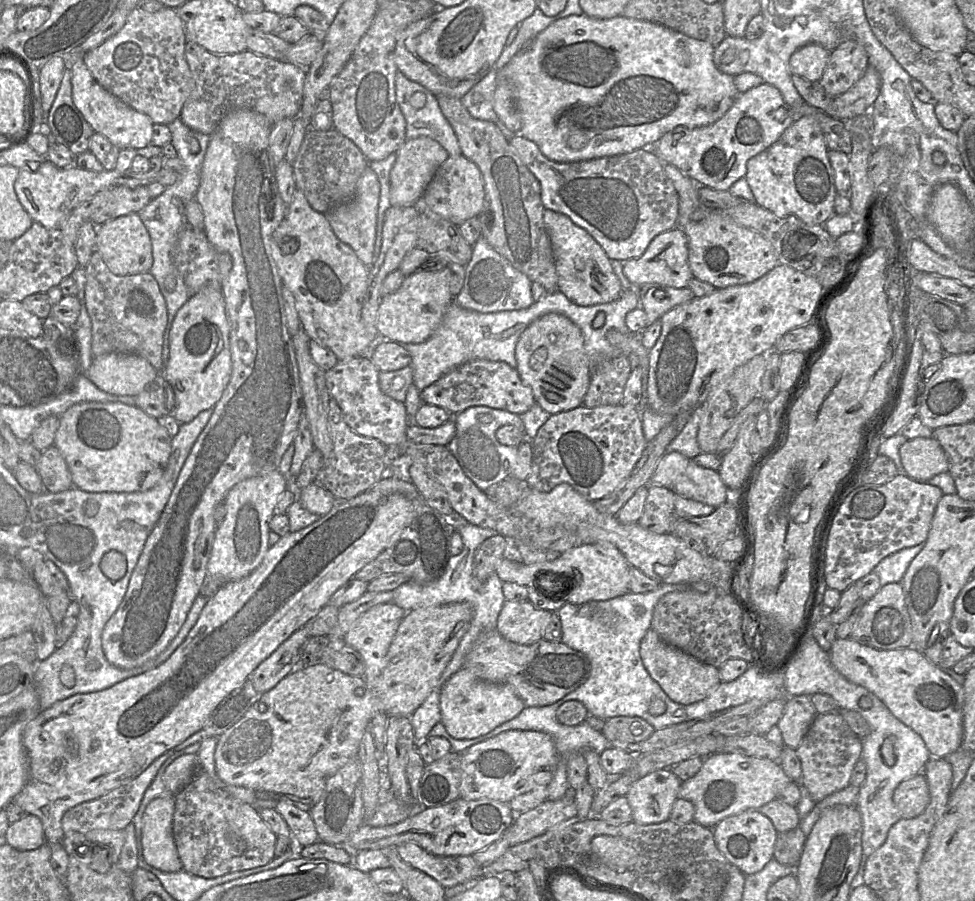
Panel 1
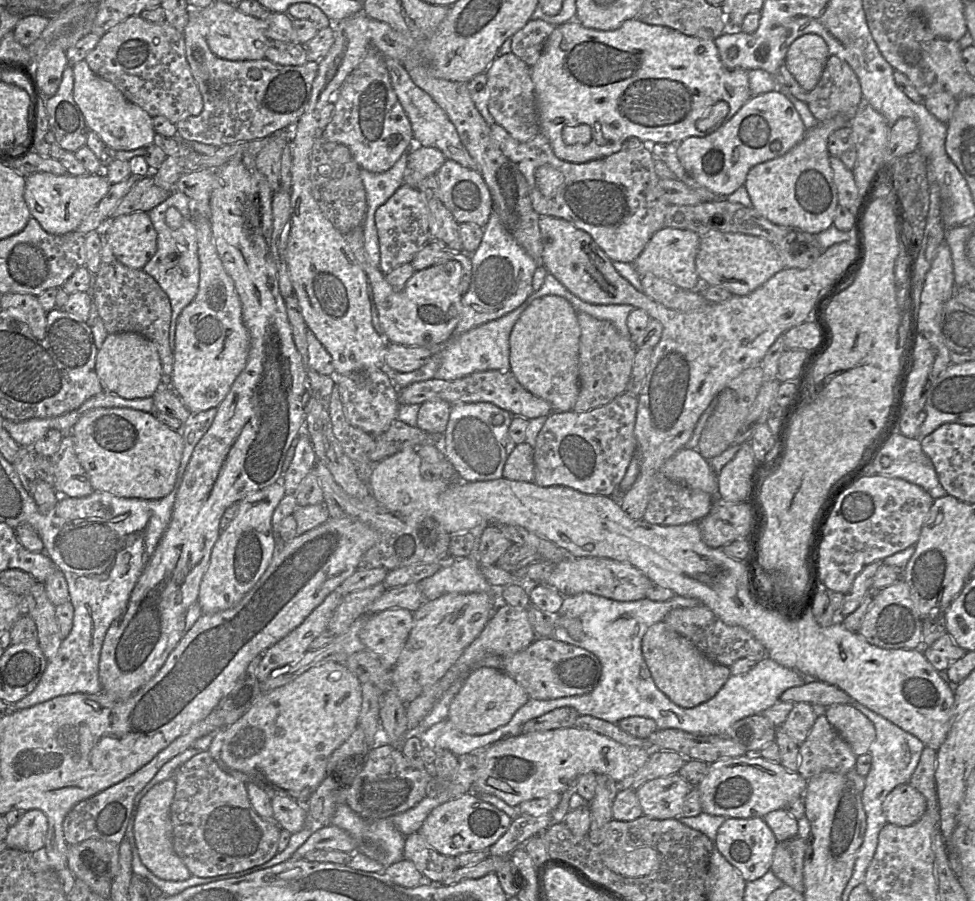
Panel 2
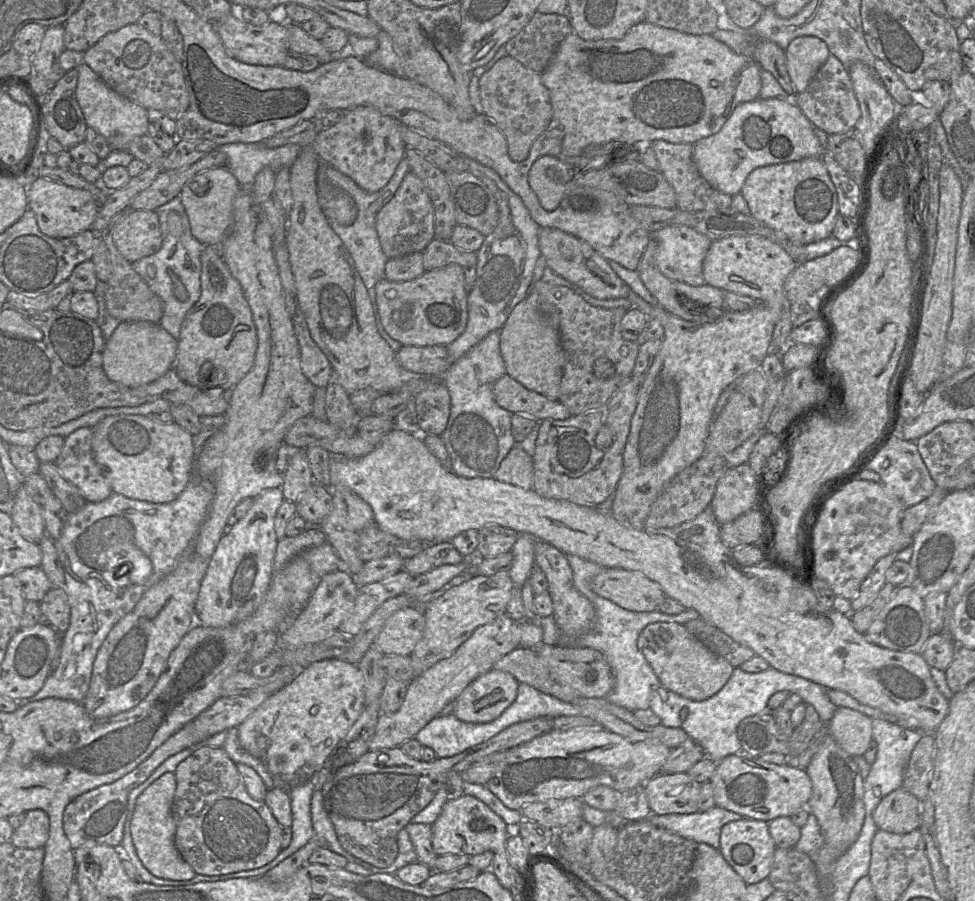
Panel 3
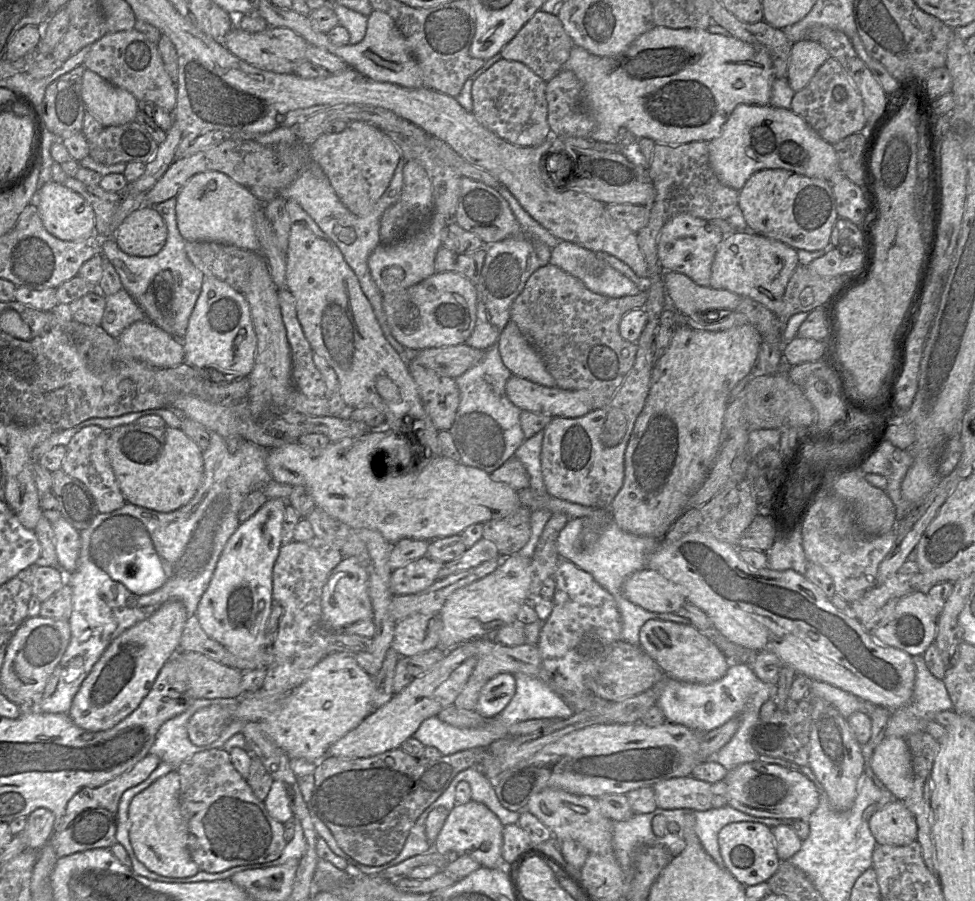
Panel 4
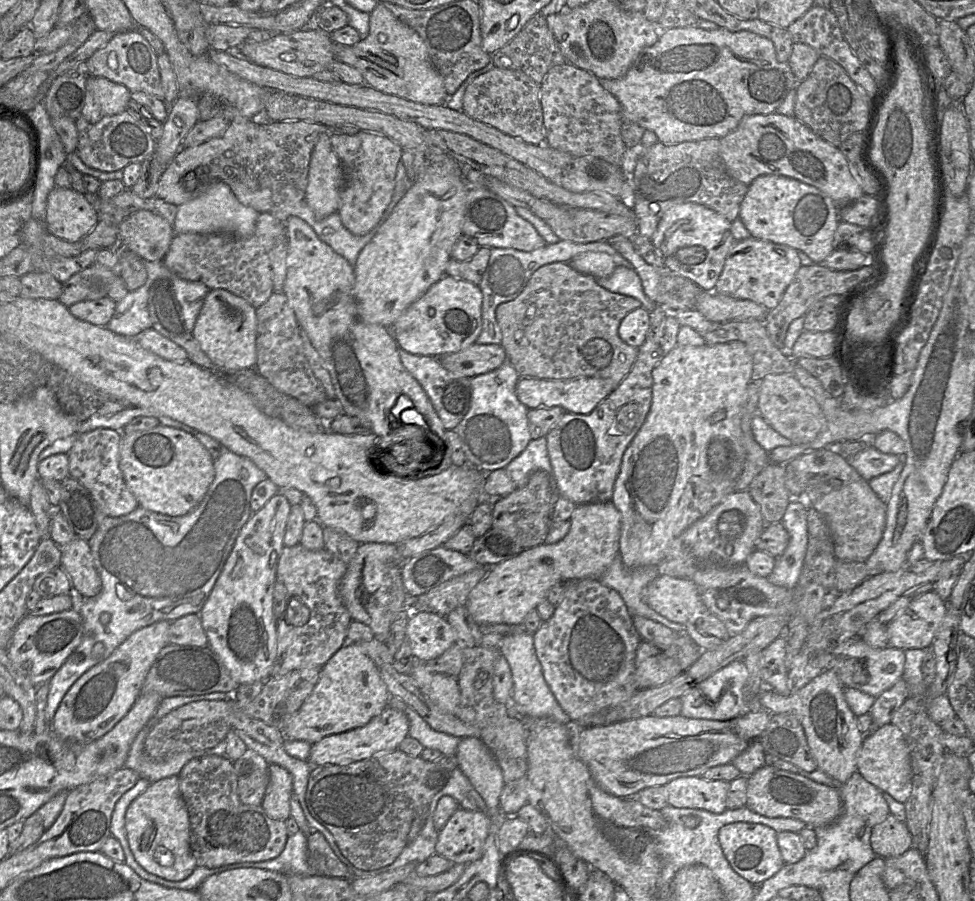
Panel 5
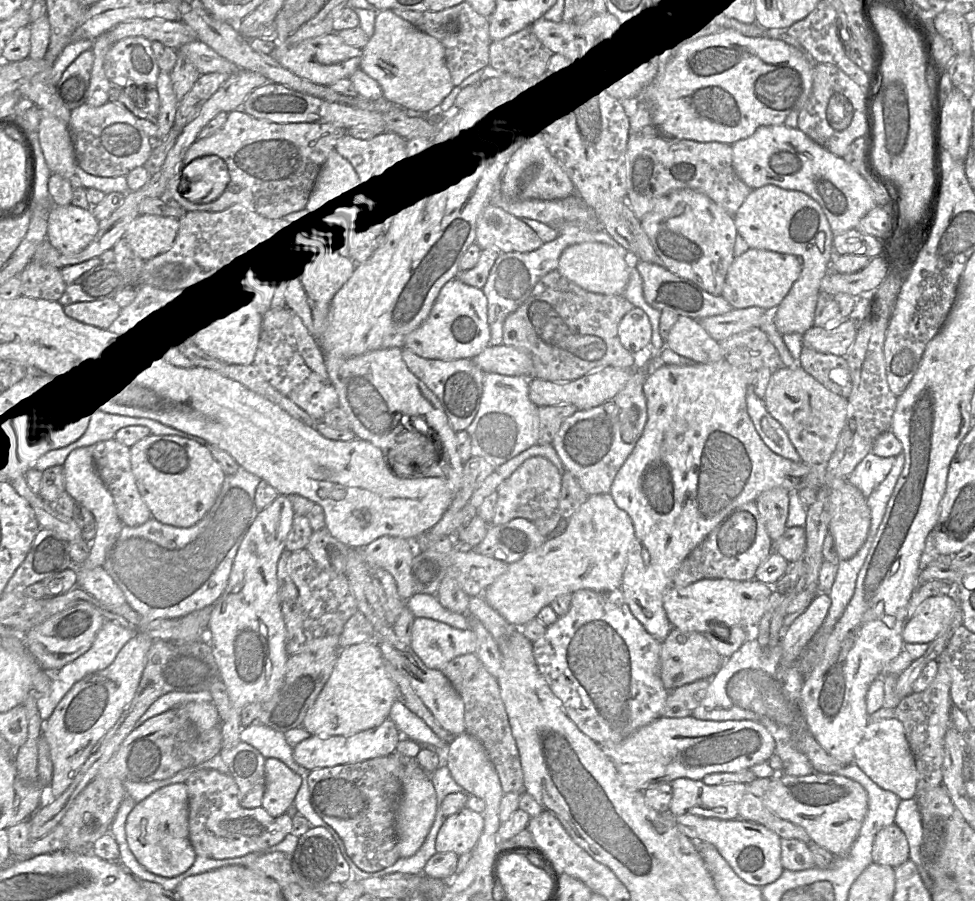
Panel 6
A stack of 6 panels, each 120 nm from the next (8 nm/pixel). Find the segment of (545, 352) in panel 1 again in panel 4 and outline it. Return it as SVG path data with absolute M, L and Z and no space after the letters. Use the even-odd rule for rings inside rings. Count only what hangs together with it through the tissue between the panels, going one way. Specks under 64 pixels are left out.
M511 320L499 336L498 349L503 363L514 376L546 387L557 386L538 351Z

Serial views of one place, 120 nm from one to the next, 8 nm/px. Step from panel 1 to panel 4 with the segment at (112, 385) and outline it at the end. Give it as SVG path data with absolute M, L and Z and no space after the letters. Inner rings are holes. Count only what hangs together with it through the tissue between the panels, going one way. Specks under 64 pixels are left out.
M148 319L136 321L127 327L118 338L121 347L119 358L133 358L154 368L173 368L184 363L183 342L175 339Z

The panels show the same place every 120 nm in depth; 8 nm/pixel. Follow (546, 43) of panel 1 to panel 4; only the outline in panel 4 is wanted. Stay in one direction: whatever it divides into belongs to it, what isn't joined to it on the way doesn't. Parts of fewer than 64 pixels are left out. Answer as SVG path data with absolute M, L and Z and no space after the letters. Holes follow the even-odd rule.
M655 26L651 30L636 38L629 48L616 56L601 57L594 55L582 47L573 46L570 56L562 69L572 71L580 80L583 89L583 105L595 120L595 129L590 138L600 142L616 142L621 128L629 130L637 139L650 138L656 144L679 146L694 141L707 141L717 138L723 125L739 104L770 105L772 86L775 80L772 61L768 52L761 46L746 43L732 35L723 36L711 34L707 30L698 28L672 29L663 26Z

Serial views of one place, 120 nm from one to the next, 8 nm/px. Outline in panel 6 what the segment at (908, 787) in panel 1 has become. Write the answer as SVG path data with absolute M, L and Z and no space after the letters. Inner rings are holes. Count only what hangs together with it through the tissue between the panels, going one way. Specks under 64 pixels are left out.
M891 824L876 834L872 847L873 863L896 868L908 859L907 838L896 824Z

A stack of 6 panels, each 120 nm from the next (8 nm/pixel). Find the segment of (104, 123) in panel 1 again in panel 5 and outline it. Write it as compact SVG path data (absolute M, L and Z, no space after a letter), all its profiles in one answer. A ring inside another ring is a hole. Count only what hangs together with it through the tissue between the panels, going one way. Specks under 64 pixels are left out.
M91 75L87 80L87 90L92 90L99 102L102 117L116 115L129 108L131 92L122 84Z

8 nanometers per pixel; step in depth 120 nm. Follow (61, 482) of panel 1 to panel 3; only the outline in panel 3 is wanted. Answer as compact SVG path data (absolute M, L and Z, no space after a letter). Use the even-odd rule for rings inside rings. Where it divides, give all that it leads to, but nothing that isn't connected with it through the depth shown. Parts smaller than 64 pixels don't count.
M90 427L74 431L65 437L62 451L54 463L61 475L80 490L87 502L99 503L109 498L113 491L94 460L92 438L93 431Z

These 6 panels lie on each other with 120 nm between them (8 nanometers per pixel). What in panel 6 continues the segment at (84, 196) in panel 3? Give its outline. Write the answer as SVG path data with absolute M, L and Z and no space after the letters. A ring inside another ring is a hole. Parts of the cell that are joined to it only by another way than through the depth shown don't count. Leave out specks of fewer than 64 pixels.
M52 205L48 212L47 240L64 255L75 255L85 249L98 232L99 221L94 217L92 210L72 205Z

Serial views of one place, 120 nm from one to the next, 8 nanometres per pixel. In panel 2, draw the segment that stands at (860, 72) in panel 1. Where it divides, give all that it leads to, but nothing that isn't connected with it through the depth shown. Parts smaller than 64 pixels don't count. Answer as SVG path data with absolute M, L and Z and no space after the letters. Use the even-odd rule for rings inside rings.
M830 55L819 82L808 92L806 104L818 122L837 115L845 116L849 121L856 115L862 100L859 79L848 63L837 56Z

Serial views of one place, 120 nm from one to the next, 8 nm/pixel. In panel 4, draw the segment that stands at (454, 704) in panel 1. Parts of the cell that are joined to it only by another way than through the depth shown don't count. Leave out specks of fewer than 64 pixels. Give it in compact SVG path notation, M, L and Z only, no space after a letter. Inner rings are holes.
M500 673L490 679L481 689L475 711L484 718L498 715L509 704L516 691L513 674Z

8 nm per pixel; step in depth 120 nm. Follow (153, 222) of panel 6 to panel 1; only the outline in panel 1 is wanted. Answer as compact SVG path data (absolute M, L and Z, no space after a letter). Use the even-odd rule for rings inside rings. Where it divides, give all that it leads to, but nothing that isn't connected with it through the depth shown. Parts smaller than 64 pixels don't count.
M138 213L120 216L98 226L96 250L108 269L118 276L149 272L153 264L151 239Z

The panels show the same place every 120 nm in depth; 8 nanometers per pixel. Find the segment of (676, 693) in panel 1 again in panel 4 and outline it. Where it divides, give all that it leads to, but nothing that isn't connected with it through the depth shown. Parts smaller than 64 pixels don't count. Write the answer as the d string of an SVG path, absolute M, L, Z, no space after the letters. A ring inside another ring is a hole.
M649 620L640 629L641 648L658 664L665 677L685 683L710 684L723 678L731 664L701 631L692 625Z

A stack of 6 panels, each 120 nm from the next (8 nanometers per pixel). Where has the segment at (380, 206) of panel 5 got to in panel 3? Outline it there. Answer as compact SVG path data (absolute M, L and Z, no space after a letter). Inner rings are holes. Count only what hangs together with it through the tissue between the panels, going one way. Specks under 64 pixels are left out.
M359 106L345 111L343 118L334 126L325 130L319 130L312 142L312 147L321 163L326 163L350 177L365 191L376 192L388 183L399 162L404 157L407 146L400 135L401 125L395 118L384 115L375 108Z

